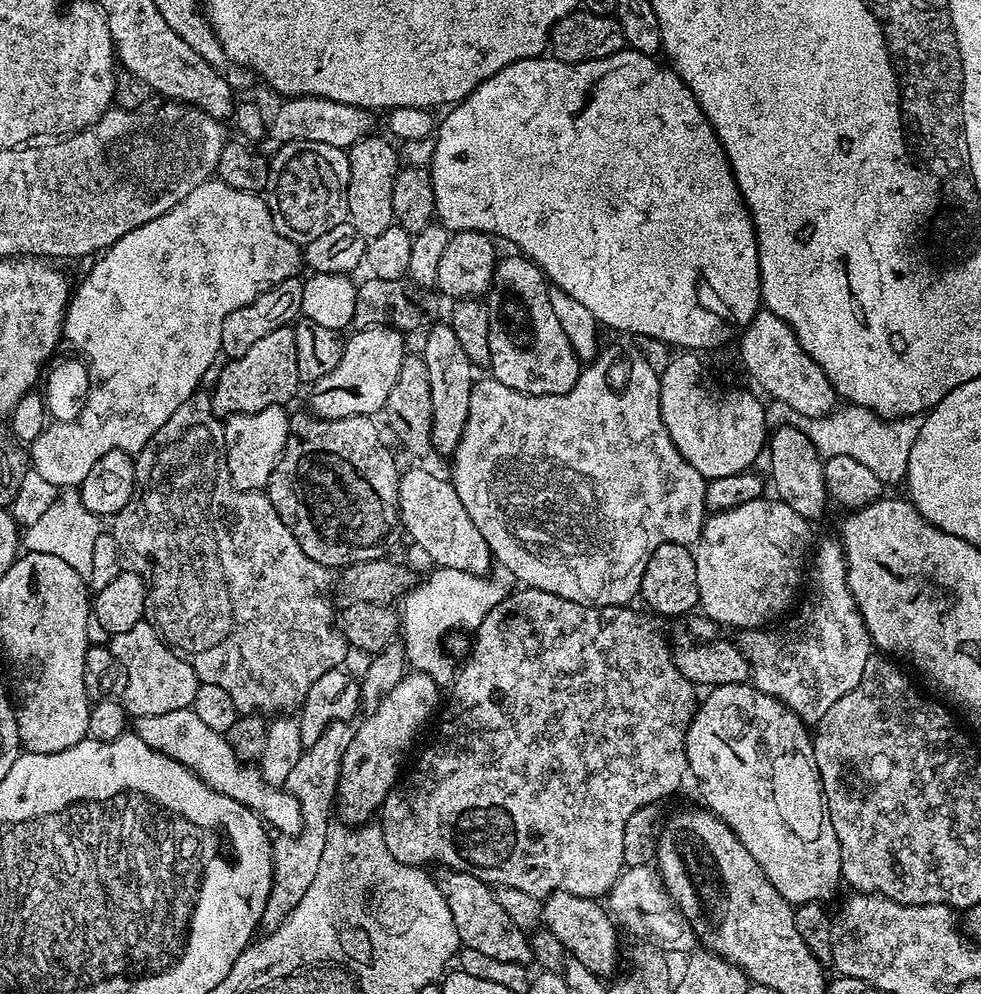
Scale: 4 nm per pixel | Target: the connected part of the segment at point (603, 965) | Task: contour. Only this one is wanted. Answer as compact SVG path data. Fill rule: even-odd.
M553 892L543 905L543 923L558 942L562 942L569 957L577 959L601 978L616 968L616 947L620 940L616 937L617 925L607 907L599 899L590 896L575 896L565 892Z

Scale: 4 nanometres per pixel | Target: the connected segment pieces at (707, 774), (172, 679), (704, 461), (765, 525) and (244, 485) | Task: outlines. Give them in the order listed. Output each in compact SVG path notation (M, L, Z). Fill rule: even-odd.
M751 683L713 687L707 694L709 696L705 700L703 697L702 703L697 707L696 715L692 717L692 724L688 727L688 737L686 738L688 767L691 775L693 777L696 775L696 780L700 783L701 790L704 791L705 802L703 801L703 803L706 805L707 811L714 813L719 820L730 826L730 830L734 830L734 834L742 842L742 846L746 846L746 850L750 850L750 854L754 854L754 862L758 862L758 866L762 866L762 870L766 874L766 878L770 878L774 890L778 890L778 894L782 894L782 898L786 898L789 904L799 906L823 901L823 896L836 883L839 885L842 880L840 847L838 846L838 834L834 834L834 826L830 822L828 804L824 800L824 787L818 774L809 729L804 721L796 717L782 702L778 702L770 694L762 694L762 690L753 688Z
M155 623L135 624L130 630L115 633L111 640L112 653L126 674L122 700L135 717L170 714L170 710L191 708L201 686L200 680L188 661L160 635Z
M671 359L660 372L660 409L674 446L705 481L747 472L757 463L752 440L744 440L744 412L728 416L724 408L716 408L712 400L704 400L700 384L696 384L696 380L684 380L684 364L676 364Z
M768 499L742 502L742 506L709 515L709 520L703 521L702 542L697 543L694 548L698 570L698 590L700 591L698 608L717 626L725 624L728 628L743 630L767 625L777 619L775 618L776 612L787 613L793 607L792 599L795 598L796 591L799 588L801 591L802 573L805 571L806 561L810 556L809 521L798 515L783 500Z
M283 407L267 408L257 412L237 412L227 417L224 429L224 447L228 457L230 478L235 488L244 492L267 489L272 472L280 460L288 441L290 420Z

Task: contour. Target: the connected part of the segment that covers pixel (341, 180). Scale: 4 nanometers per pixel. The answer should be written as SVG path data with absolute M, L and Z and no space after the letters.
M295 140L289 144L281 144L275 149L276 153L271 153L268 162L268 187L266 189L266 203L274 226L278 230L278 234L282 234L288 240L294 241L295 244L301 246L307 245L308 241L318 238L322 234L326 234L326 230L334 230L334 226L345 223L348 219L348 187L350 186L350 162L348 161L348 153L338 146L326 146L326 142L306 142L305 140Z

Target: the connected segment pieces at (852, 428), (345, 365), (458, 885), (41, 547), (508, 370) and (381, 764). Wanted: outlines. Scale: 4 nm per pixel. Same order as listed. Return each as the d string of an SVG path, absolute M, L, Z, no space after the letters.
M855 406L845 407L845 412L841 410L833 411L831 414L820 414L815 418L809 419L806 424L808 437L812 439L812 445L821 457L829 456L849 456L862 466L867 466L886 486L892 486L905 479L908 474L908 463L910 462L910 450L914 450L914 442L918 438L918 430L922 423L919 415L901 416L899 418L885 418L877 416L876 413L869 411L868 408L857 408Z
M385 326L361 328L351 334L352 337L344 340L344 353L338 366L334 366L334 370L330 370L330 374L326 374L321 380L315 381L311 385L313 408L311 411L321 420L337 420L347 416L372 416L380 407L383 409L387 405L390 394L394 390L394 382L398 382L398 374L402 370L402 362L406 355L405 333L398 332L391 326Z
M451 870L443 874L444 897L448 900L450 914L456 923L463 947L490 954L490 958L498 958L502 962L527 965L532 960L529 937L514 924L510 915L506 914L497 900L497 893L483 880L474 878L474 874Z
M65 489L59 493L48 511L25 529L22 544L29 552L54 554L55 557L62 558L64 562L74 567L77 574L88 578L92 572L94 542L104 530L101 524L103 524L101 519L93 515L82 503L79 491Z
M515 255L508 256L505 260L503 257L497 263L492 287L486 296L490 314L491 379L502 382L502 386L510 386L510 390L518 390L531 396L566 394L578 382L582 362L570 346L570 338L566 338L566 330L562 330L562 322L558 322L554 306L550 306L552 292L543 270L527 256Z
M412 670L412 673L404 674L398 684L381 698L364 721L359 722L353 741L341 758L341 770L334 791L338 802L340 798L341 806L348 808L350 815L358 815L360 808L375 813L383 805L389 790L401 775L400 759L403 758L404 751L427 726L432 711L433 716L437 711L436 703L440 700L440 692L441 685L428 673Z

